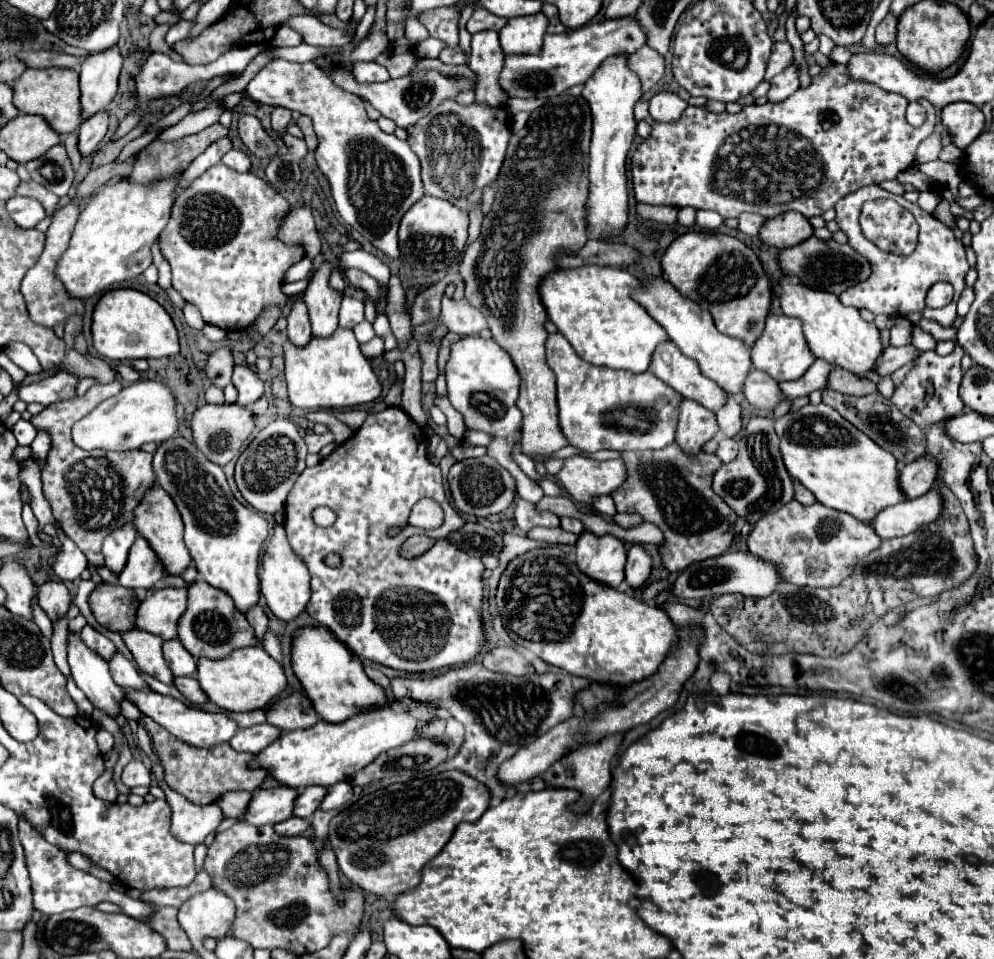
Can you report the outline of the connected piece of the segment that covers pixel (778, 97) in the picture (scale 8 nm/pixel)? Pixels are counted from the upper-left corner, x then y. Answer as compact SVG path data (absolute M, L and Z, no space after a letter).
M790 65L784 73L780 73L780 75L770 79L770 89L768 89L766 97L768 97L770 103L780 103L786 97L790 97L798 87L800 87L800 83L798 83L796 67Z

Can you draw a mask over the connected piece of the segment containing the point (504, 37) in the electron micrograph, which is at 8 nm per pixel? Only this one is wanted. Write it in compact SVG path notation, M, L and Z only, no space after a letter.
M542 13L508 19L508 23L498 33L504 55L540 53L546 27L548 27L548 19Z

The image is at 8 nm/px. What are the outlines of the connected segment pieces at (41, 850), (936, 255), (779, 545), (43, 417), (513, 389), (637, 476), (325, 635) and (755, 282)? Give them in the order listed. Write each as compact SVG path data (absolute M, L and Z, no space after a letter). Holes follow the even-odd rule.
M20 821L20 843L24 847L24 855L26 855L26 867L30 873L30 881L32 881L32 893L34 893L34 909L38 909L42 915L50 917L68 909L78 909L78 907L94 907L102 901L110 901L116 903L122 913L140 919L140 921L148 921L156 909L152 905L146 905L138 899L128 897L124 891L116 891L112 889L108 883L86 875L84 871L72 869L66 863L66 853L60 853L60 849L56 849L54 845L48 845L48 841L44 841L44 837L40 837L40 833L34 833L34 829L28 825L28 821Z
M868 185L868 187L860 187L858 191L850 193L848 197L840 199L836 203L836 223L838 227L846 233L848 237L848 243L858 251L862 253L864 257L868 257L870 265L872 265L872 277L862 281L860 285L854 285L850 289L846 289L842 295L840 295L840 301L844 305L852 305L856 309L868 309L872 311L874 315L878 313L884 313L884 315L908 315L908 313L922 313L922 317L926 319L932 319L936 323L940 323L942 327L952 327L958 313L956 313L956 303L958 303L958 297L962 293L962 289L966 287L966 273L970 269L968 261L966 261L966 253L964 253L964 245L960 239L954 237L954 231L948 229L944 223L940 223L934 215L926 213L924 209L920 209L920 205L916 203L908 203L904 197L900 195L894 195L894 193L888 193L884 191L880 185ZM872 199L894 199L896 203L900 203L902 207L906 207L914 217L916 221L920 223L920 235L918 235L918 245L916 245L916 251L908 257L898 257L898 255L890 255L890 253L884 253L880 251L874 243L870 243L864 235L862 235L862 229L860 229L860 223L858 223L858 217L860 217L860 209L866 201L872 201ZM936 281L946 281L954 287L954 299L948 303L948 307L942 307L942 309L928 309L924 299L926 299L926 293L928 289L936 283Z
M792 499L776 513L762 517L750 537L748 549L758 557L776 561L782 565L784 577L800 587L822 587L830 589L852 577L854 567L872 551L880 547L882 539L870 525L848 517L836 509L828 509L818 501L810 507Z
M114 381L108 385L96 383L82 397L68 401L52 403L44 411L32 417L32 425L38 431L50 435L52 447L42 469L42 493L52 507L54 519L62 525L62 531L72 539L80 551L86 555L88 563L94 567L104 567L102 541L104 537L128 523L134 521L134 507L144 497L144 491L154 485L152 455L146 451L128 451L128 453L104 453L104 451L84 451L72 443L70 429L72 425L88 415L100 401L120 393L122 383Z
M464 337L450 347L450 359L446 365L446 383L448 383L448 399L456 411L462 413L468 429L484 431L492 435L490 441L490 457L494 457L502 467L510 471L516 479L518 497L526 501L538 501L544 497L540 485L524 475L518 463L512 459L514 447L522 439L522 413L516 407L520 375L510 359L510 355L500 349L492 339L482 337Z
M672 443L658 451L624 451L622 459L628 467L628 479L620 489L612 493L616 511L636 513L642 517L642 523L654 523L656 527L660 527L660 531L664 533L664 543L660 543L658 555L664 569L668 569L670 573L680 573L696 561L724 555L730 549L734 541L734 523L738 515L734 513L734 509L728 509L728 505L716 493L712 493L712 477L722 465L722 461L716 455L698 453L696 457L688 457L680 451L680 447Z
M302 627L292 637L292 669L320 719L342 723L348 717L386 701L384 691L368 679L362 661L324 627Z
M684 233L670 243L662 257L662 271L666 281L670 281L684 297L696 301L704 311L708 311L714 319L714 325L720 333L742 339L746 345L752 345L760 333L764 331L764 319L770 309L770 279L766 277L762 263L758 261L756 253L746 247L740 239L730 235L714 235L714 233Z

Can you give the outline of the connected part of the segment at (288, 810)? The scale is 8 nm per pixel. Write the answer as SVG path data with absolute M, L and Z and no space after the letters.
M278 785L272 789L260 789L254 793L248 813L244 813L244 817L238 819L224 819L222 825L216 829L218 833L232 827L238 821L246 821L252 825L274 825L280 823L288 817L292 817L294 811L294 803L296 803L298 791L296 789L288 789L288 785Z

